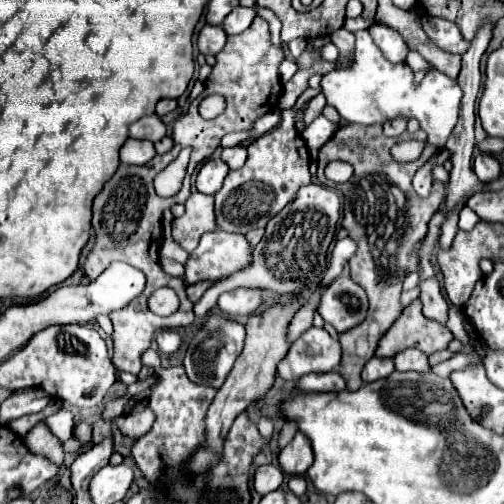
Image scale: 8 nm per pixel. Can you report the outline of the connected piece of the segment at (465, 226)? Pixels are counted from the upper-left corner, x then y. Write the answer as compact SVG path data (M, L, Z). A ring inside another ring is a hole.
M463 207L461 213L459 213L459 229L461 231L471 231L481 219L469 209L469 207Z

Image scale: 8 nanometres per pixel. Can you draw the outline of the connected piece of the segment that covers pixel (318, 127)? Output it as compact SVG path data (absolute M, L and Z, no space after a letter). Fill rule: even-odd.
M321 113L321 115L317 115L317 117L313 119L311 125L307 125L307 129L301 133L301 137L305 139L307 147L319 149L337 129L339 129L339 125L331 123L331 121Z

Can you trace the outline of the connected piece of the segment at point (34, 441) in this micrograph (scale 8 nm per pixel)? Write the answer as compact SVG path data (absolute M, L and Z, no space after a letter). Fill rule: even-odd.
M41 421L39 425L35 425L35 427L25 435L25 445L29 447L31 453L47 457L53 465L61 465L61 463L63 463L61 441L59 441L55 435L51 435L51 431L45 427L43 421Z

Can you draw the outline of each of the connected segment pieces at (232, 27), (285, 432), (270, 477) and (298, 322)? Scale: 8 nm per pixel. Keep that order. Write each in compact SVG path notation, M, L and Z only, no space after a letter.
M237 7L237 9L233 9L233 11L225 17L225 21L223 21L225 33L227 33L227 35L239 35L239 33L243 33L243 31L253 23L255 15L257 15L255 9L247 9L247 7Z
M287 421L287 423L283 425L279 437L277 437L279 447L285 447L285 445L295 437L295 433L297 433L297 423L295 423L295 421Z
M261 465L257 471L255 471L255 491L259 495L267 495L275 489L279 489L283 485L283 471L281 467L277 465Z
M313 293L311 301L299 309L293 317L293 321L289 323L289 329L287 329L287 343L293 343L303 331L307 331L311 327L311 321L313 321L313 307L315 307L315 301L317 301L317 293Z

